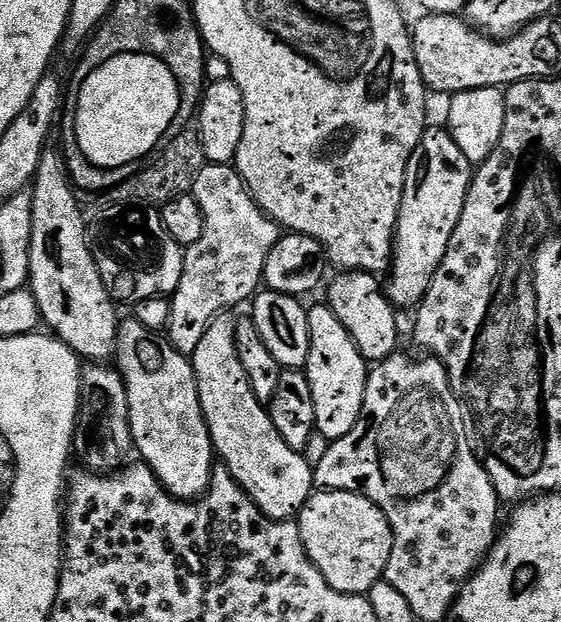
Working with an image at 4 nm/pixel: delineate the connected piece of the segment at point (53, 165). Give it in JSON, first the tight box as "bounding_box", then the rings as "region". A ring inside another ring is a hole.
{"bounding_box":[29,148,120,363],"region":[[[47,148],[44,150],[42,160],[38,165],[38,171],[35,173],[31,184],[31,210],[33,211],[33,227],[31,228],[31,241],[30,241],[30,275],[29,275],[29,288],[34,298],[37,299],[39,314],[42,322],[45,325],[49,325],[50,329],[59,340],[64,341],[67,346],[72,349],[73,352],[81,359],[86,359],[91,363],[107,363],[114,358],[115,355],[115,339],[116,331],[118,329],[120,318],[117,315],[117,305],[110,295],[108,295],[107,288],[104,287],[104,281],[101,279],[99,268],[96,265],[95,257],[91,254],[89,235],[87,232],[87,226],[85,227],[85,221],[83,215],[79,209],[76,192],[70,183],[70,178],[67,176],[66,165],[62,159],[62,154],[54,148]]]}

